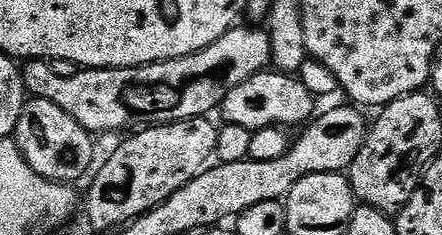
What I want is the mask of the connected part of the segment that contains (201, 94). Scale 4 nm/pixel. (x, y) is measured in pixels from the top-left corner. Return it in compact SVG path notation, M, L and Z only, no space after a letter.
M237 25L231 27L218 41L206 45L206 49L198 49L186 57L174 57L157 63L147 63L141 67L90 67L77 69L74 77L58 77L54 73L51 62L46 59L30 59L23 64L24 90L29 96L54 101L58 109L66 109L78 125L82 125L89 133L96 131L124 131L143 129L161 123L177 123L183 119L198 119L211 116L220 106L220 102L234 89L234 85L242 85L259 71L269 70L272 62L270 37L267 30L256 25Z

